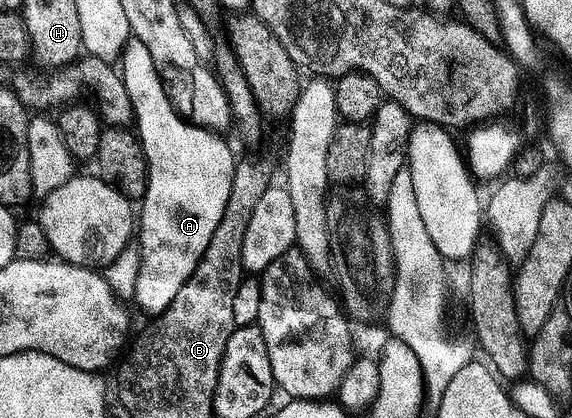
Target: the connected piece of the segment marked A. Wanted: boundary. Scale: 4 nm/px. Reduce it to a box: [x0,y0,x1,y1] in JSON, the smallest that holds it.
[122,41,238,316]

